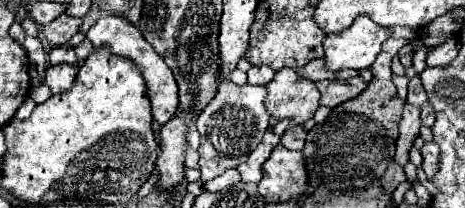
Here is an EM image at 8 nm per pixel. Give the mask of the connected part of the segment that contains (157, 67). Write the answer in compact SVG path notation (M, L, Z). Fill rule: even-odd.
M102 16L86 32L86 38L94 44L94 48L106 46L106 48L110 48L112 54L128 58L140 68L144 82L146 82L146 90L148 90L146 94L148 94L148 100L152 106L152 116L158 124L166 124L174 116L174 112L178 110L178 84L176 84L170 68L166 66L166 62L154 52L154 48L144 40L144 36L140 34L140 30L134 24L130 24L128 20L124 20L120 16Z

